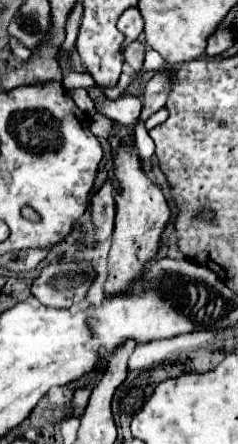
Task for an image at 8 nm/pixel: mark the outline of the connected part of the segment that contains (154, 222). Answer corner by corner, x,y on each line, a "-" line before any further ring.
118,146
114,152
114,176
118,182
116,192
116,226
112,232
112,250
108,254
108,278
106,278
106,294
110,292
122,292
128,286
132,286
132,280
136,280
142,270
146,268
146,262
156,258
160,234
170,220
170,208
166,204
164,194
154,184
150,176
146,176
142,168
142,160
138,156
136,148

